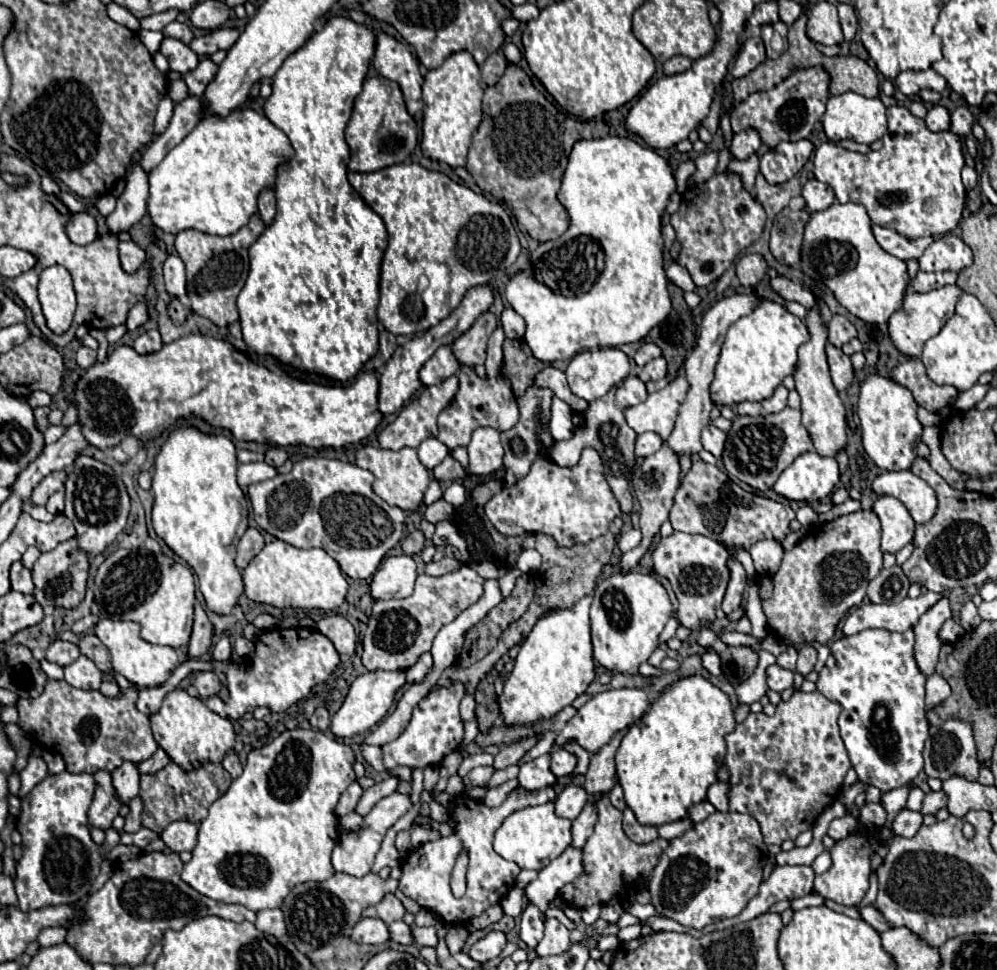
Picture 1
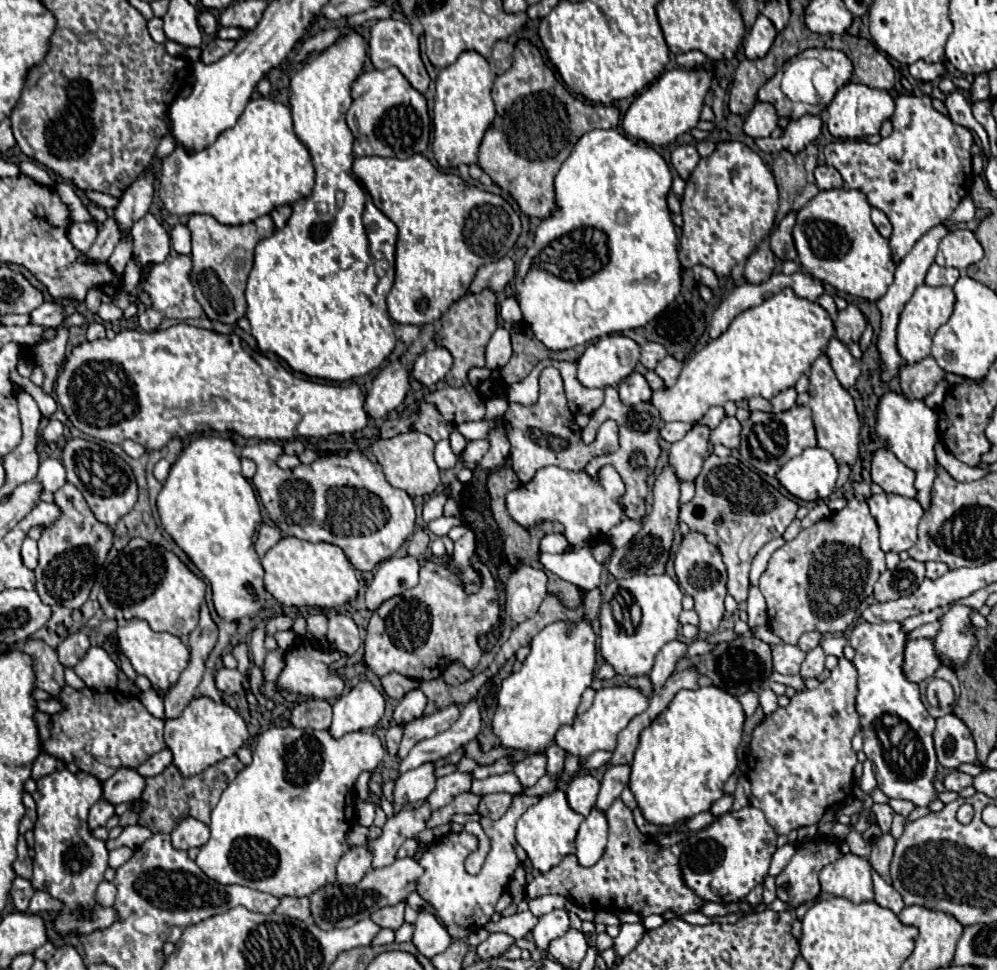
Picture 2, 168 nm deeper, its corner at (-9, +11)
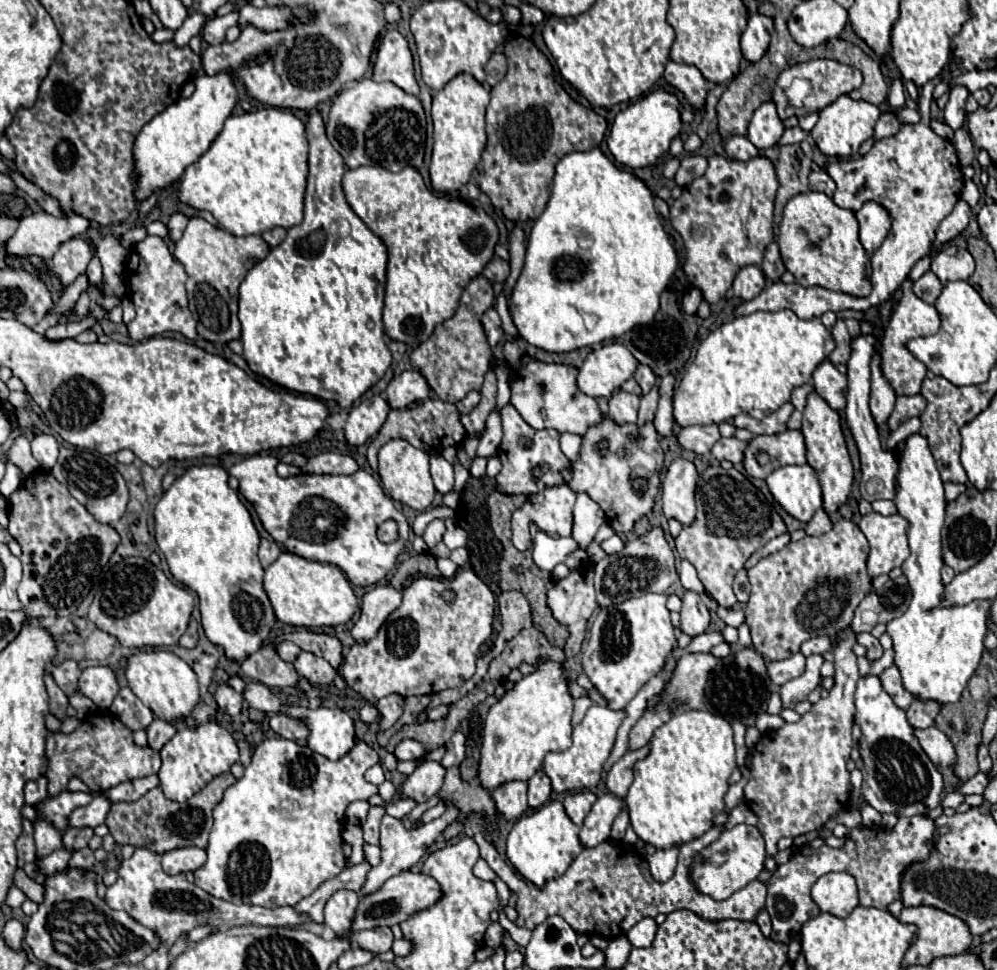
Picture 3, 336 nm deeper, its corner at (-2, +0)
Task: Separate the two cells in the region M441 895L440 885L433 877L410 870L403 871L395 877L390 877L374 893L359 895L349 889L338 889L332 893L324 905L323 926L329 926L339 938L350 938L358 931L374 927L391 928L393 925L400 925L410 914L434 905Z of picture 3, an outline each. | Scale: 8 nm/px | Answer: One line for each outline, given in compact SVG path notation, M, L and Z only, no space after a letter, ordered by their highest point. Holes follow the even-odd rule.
M410 870L403 871L395 877L390 877L374 893L359 895L354 917L350 922L351 935L374 927L387 926L391 928L393 925L400 925L410 914L434 905L434 902L438 901L441 895L440 885L433 880L433 877L419 872L413 873Z
M338 889L329 896L324 905L324 924L329 926L339 938L352 937L350 922L358 904L359 893L349 889Z

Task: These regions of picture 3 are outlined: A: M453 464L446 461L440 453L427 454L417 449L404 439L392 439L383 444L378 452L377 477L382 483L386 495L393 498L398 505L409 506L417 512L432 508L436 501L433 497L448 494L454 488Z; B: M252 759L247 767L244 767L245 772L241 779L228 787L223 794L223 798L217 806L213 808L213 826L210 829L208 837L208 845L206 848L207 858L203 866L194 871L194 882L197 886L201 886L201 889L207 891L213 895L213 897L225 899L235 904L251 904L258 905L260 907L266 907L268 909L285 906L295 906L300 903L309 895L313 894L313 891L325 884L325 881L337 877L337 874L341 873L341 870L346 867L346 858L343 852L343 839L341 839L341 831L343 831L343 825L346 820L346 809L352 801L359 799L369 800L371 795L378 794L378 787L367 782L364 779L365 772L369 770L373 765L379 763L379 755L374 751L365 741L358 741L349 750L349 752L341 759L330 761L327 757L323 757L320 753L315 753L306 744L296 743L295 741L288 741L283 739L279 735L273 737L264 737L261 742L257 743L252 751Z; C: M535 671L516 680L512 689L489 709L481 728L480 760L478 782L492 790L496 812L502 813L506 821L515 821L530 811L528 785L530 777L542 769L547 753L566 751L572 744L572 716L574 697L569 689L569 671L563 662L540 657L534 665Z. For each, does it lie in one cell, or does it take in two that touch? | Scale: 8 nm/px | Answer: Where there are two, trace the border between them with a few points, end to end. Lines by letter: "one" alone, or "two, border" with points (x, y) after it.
A: two, border (430, 454), (429, 474), (437, 495)
B: one
C: two, border (525, 781), (520, 779), (508, 780), (492, 790)

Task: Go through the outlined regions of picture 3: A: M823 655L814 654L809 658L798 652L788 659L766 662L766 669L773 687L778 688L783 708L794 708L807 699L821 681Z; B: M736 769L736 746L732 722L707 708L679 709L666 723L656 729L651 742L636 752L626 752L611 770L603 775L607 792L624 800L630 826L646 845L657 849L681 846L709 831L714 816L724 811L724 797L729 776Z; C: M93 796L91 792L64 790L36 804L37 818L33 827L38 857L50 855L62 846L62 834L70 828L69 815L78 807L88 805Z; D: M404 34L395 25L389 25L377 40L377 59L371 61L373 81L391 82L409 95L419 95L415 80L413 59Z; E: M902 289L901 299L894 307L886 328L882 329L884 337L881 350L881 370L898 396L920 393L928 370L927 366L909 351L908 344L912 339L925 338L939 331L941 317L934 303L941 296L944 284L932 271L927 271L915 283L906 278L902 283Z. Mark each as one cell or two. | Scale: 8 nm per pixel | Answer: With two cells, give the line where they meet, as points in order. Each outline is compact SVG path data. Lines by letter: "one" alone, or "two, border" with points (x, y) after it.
A: two, border (806, 658), (802, 672), (787, 680), (778, 688)
B: two, border (650, 744), (645, 755), (632, 767), (633, 777), (624, 799)
C: two, border (36, 819), (43, 819), (61, 834)
D: one
E: two, border (912, 283), (911, 289), (920, 298), (933, 304)

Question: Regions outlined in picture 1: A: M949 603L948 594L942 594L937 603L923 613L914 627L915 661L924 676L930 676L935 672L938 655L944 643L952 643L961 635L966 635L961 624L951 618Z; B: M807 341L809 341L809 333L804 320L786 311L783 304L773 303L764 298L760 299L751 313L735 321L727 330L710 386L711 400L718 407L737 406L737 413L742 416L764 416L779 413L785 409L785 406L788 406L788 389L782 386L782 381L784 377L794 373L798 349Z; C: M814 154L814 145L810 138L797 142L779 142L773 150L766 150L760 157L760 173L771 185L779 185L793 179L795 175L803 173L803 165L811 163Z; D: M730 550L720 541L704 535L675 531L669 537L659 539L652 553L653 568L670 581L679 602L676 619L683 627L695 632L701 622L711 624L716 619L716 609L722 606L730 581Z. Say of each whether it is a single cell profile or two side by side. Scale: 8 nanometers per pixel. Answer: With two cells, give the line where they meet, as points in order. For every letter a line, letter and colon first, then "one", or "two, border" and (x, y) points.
A: two, border (951, 619), (949, 618), (938, 631), (938, 637), (943, 644)
B: two, border (781, 385), (779, 384), (768, 397), (762, 400), (742, 400), (736, 405)
C: one
D: one

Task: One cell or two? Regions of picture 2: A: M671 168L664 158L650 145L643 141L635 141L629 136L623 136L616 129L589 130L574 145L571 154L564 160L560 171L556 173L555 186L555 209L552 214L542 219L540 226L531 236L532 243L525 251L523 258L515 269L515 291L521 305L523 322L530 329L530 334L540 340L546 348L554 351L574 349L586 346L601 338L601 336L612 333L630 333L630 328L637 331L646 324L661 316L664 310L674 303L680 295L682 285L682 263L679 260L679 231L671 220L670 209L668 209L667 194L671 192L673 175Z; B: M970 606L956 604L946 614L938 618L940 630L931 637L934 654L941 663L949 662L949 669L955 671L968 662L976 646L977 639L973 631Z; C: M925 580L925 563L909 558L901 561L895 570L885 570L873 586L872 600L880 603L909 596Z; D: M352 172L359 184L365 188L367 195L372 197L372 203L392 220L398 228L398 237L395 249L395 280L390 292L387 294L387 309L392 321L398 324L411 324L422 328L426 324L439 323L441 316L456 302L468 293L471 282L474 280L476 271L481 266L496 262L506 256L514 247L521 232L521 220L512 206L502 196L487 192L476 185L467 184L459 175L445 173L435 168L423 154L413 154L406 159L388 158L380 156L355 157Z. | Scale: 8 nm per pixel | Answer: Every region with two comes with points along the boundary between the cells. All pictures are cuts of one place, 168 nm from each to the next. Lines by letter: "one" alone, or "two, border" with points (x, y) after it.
A: one
B: one
C: one
D: one

